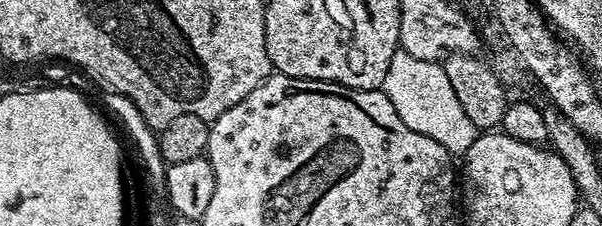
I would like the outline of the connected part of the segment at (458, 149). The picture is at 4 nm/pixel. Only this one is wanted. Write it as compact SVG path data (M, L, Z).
M397 51L389 62L381 90L389 102L393 102L393 110L401 114L401 122L405 122L409 130L417 130L417 134L441 142L441 146L452 154L465 154L469 146L473 146L477 130L473 122L469 122L465 110L461 110L461 102L457 102L457 94L453 94L453 86L449 86L449 78L445 78L442 63L413 58L413 54Z

